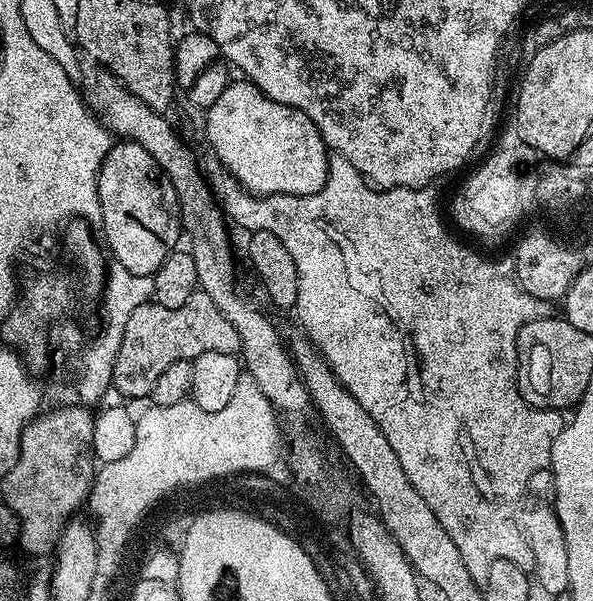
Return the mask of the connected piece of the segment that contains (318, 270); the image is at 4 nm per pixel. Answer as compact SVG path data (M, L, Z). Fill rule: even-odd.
M330 155L330 168L328 169L328 177L324 189L320 189L311 195L253 195L252 192L246 190L238 184L238 180L225 169L218 169L214 179L212 177L212 187L220 198L220 205L228 216L229 222L235 228L243 227L246 233L252 231L267 231L268 233L276 233L276 237L280 237L280 241L284 241L288 253L292 253L292 261L296 261L296 273L300 277L300 289L296 297L296 305L293 310L298 314L298 319L302 322L301 330L313 340L318 346L318 351L328 361L328 365L332 369L332 373L336 373L336 377L348 389L348 393L352 393L352 397L356 397L356 401L360 401L360 405L364 405L364 409L368 413L368 417L372 417L372 421L376 421L376 425L384 433L384 437L388 437L388 445L392 445L392 450L396 452L396 457L400 457L400 465L404 465L404 473L408 473L408 481L412 481L412 485L416 485L416 493L420 493L420 497L424 497L424 501L428 501L428 509L432 509L432 513L436 513L436 517L440 521L440 525L444 525L444 529L448 533L448 537L452 537L452 545L456 545L456 549L460 549L460 557L464 557L464 566L468 568L468 573L472 575L472 581L479 585L485 585L488 581L488 573L492 569L492 565L496 565L496 561L503 559L504 561L512 561L512 565L520 565L520 569L524 569L527 573L533 572L534 558L532 557L532 549L528 545L525 534L520 530L520 523L514 520L514 514L518 511L518 502L522 499L522 494L526 491L526 486L534 479L537 471L546 471L550 465L550 454L552 453L552 445L556 445L556 437L560 437L564 426L564 415L562 411L551 411L544 407L530 407L524 401L524 397L518 388L518 338L520 337L520 329L524 329L524 325L528 325L537 319L545 319L551 314L551 304L544 299L537 299L528 293L524 293L524 289L519 285L514 277L514 260L506 257L499 263L493 263L490 259L485 259L482 255L477 255L470 247L465 247L458 239L450 236L450 231L446 228L446 223L442 220L442 211L438 208L438 191L437 186L429 187L393 187L390 191L383 191L377 187L371 187L367 183L366 178L359 173L356 165L352 165L352 161L348 161L342 155Z

